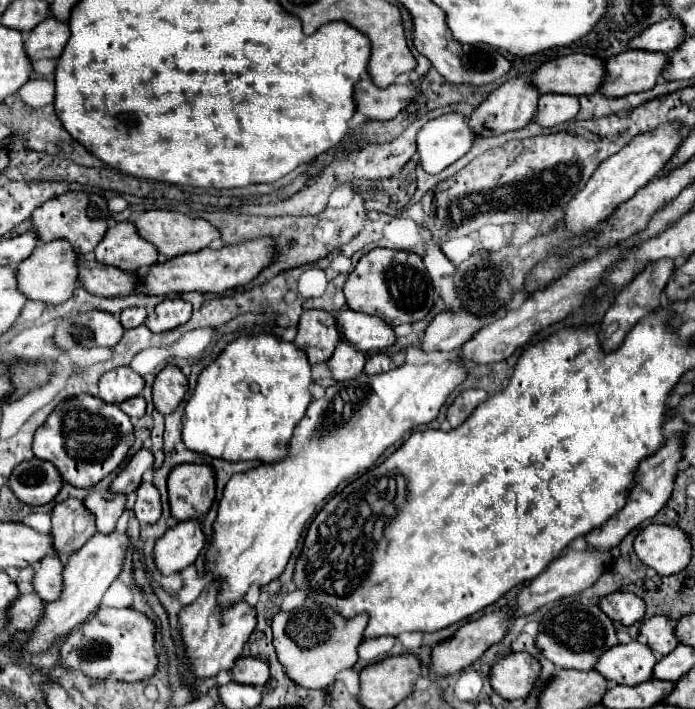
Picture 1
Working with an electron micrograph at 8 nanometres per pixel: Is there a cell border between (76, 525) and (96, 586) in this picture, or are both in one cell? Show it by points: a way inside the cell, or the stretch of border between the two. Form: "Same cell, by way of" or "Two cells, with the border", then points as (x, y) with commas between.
Two cells, with the border (65, 562), (74, 552), (81, 549), (96, 532)

